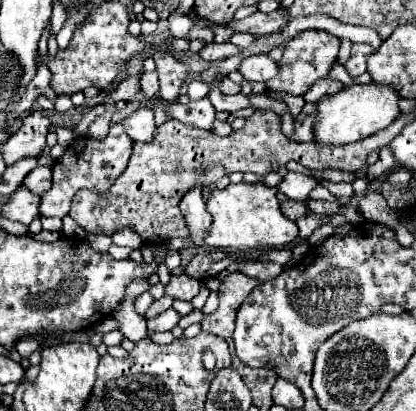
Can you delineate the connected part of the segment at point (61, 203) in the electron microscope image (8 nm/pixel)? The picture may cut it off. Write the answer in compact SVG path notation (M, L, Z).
M122 121L112 123L106 139L102 139L102 141L96 141L92 137L76 139L64 151L64 155L60 159L56 159L56 163L52 167L52 173L54 173L52 187L48 191L44 191L40 197L40 215L42 217L64 217L64 215L68 215L72 197L80 189L88 189L88 191L96 191L96 193L104 195L114 185L114 181L120 177L120 173L126 169L132 153L132 145L133 141L124 131Z

